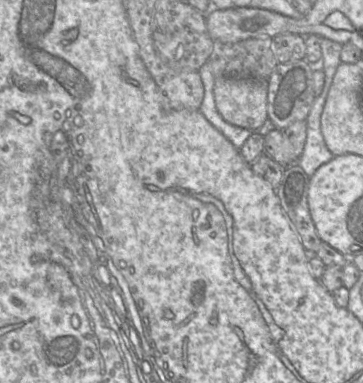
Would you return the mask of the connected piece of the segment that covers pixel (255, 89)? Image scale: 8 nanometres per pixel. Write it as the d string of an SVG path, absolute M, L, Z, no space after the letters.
M215 78L214 99L229 124L255 131L268 119L268 80L258 78Z

